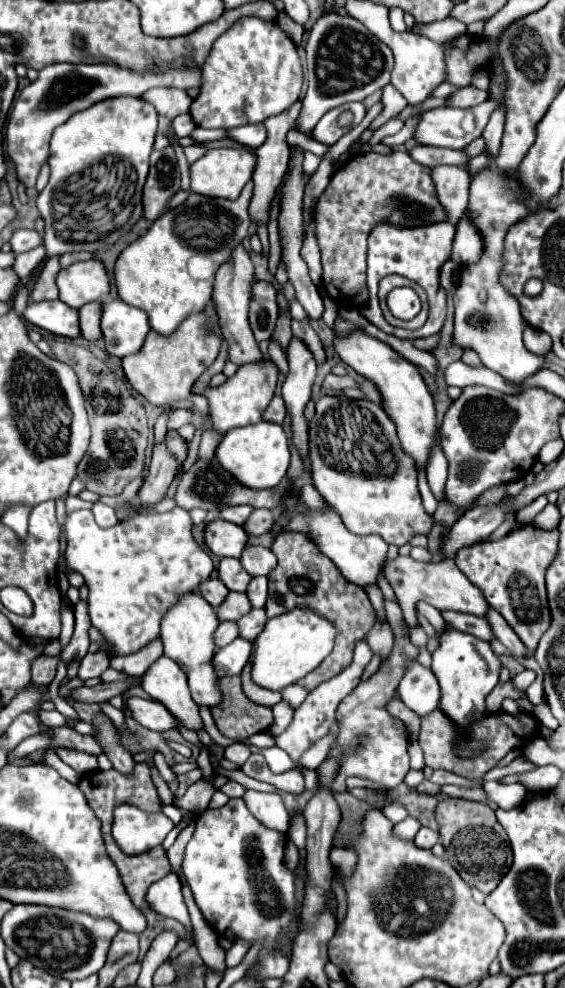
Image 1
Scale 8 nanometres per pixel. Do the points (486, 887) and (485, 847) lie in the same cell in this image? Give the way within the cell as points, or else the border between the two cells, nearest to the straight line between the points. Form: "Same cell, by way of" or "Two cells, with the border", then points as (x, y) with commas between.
Same cell, by way of (491, 884)

